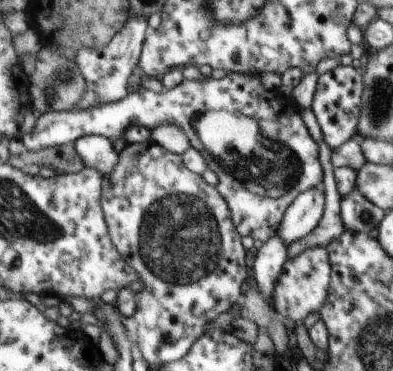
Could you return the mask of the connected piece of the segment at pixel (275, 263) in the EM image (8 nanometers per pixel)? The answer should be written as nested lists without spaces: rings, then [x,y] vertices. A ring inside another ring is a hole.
[[[278,233],[264,242],[264,245],[256,253],[256,261],[252,265],[252,275],[258,284],[261,296],[270,305],[275,282],[281,275],[288,257],[287,246]]]

